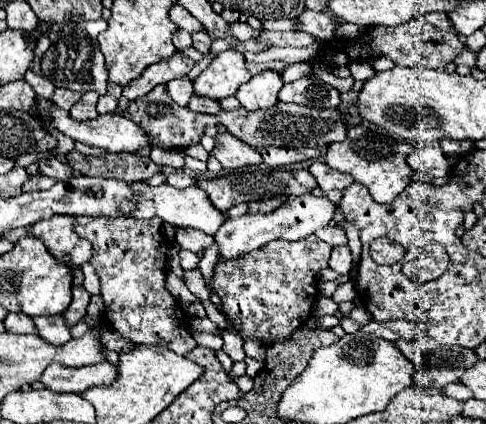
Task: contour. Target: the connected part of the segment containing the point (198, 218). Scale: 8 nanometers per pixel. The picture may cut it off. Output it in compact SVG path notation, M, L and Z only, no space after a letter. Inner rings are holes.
M133 182L133 190L139 190L141 192L141 204L137 204L135 212L131 214L133 218L153 218L153 216L159 216L163 218L165 222L173 224L173 226L179 226L179 228L197 228L205 234L211 234L215 236L215 232L219 230L221 222L225 222L227 214L223 212L217 212L217 208L209 202L209 196L199 188L199 186L189 186L189 188L173 188L169 184L161 184L161 186L147 186L143 182Z

